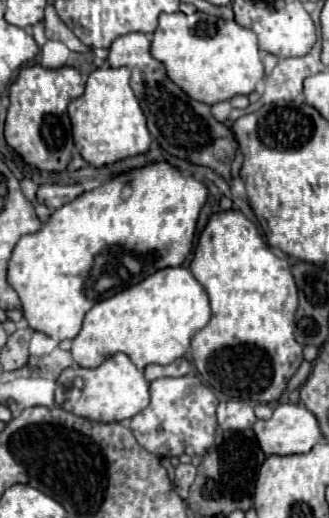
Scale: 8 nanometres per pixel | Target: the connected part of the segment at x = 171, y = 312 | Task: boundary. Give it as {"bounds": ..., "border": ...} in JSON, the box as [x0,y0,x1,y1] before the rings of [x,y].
{"bounds":[73,267,211,369],"border":[[[165,267],[141,283],[93,305],[83,319],[83,329],[73,339],[73,359],[81,367],[97,367],[115,353],[125,353],[137,369],[151,363],[169,365],[183,357],[191,337],[211,317],[203,285],[185,267]]]}

